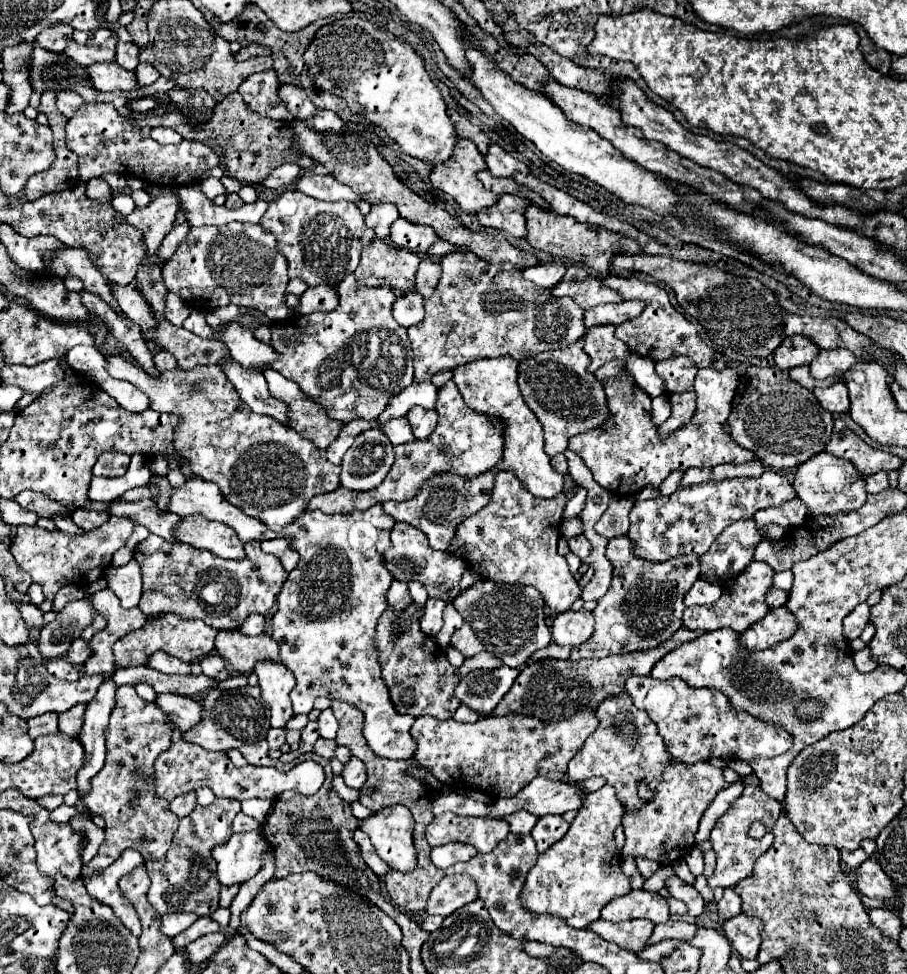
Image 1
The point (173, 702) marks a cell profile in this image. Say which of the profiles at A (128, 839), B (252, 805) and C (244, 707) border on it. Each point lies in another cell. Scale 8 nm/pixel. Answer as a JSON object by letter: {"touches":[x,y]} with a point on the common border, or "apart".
{"A":{"touches":[162,712]},"B":"apart","C":{"touches":[200,717]}}

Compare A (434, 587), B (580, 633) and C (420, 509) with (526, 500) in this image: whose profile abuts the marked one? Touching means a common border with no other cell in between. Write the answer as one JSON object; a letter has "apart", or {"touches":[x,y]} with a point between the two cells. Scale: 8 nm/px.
{"A":{"touches":[463,559]},"B":{"touches":[561,612]},"C":{"touches":[475,512]}}

